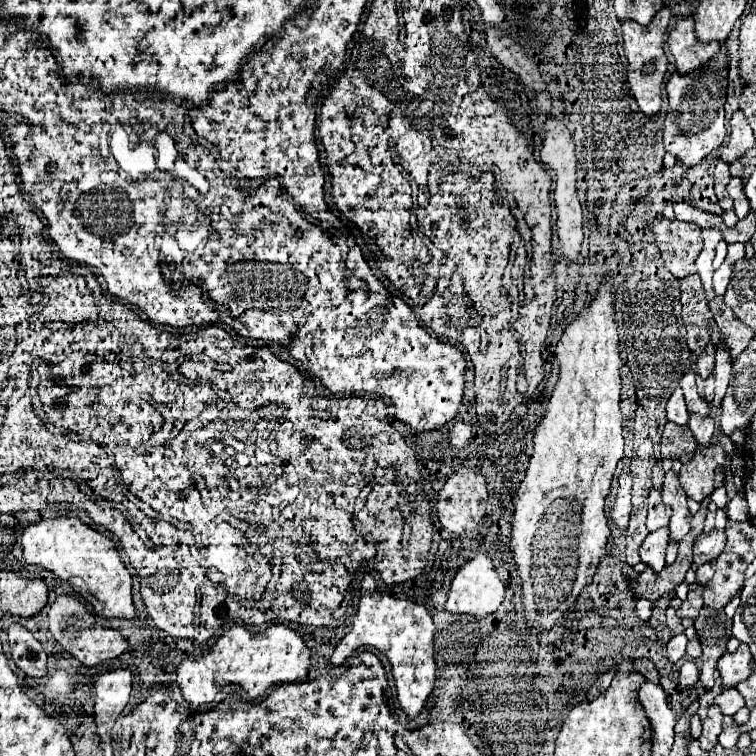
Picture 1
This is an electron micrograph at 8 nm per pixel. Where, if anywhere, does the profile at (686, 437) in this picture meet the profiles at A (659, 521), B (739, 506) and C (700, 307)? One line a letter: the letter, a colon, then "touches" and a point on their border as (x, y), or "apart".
A: apart
B: apart
C: apart

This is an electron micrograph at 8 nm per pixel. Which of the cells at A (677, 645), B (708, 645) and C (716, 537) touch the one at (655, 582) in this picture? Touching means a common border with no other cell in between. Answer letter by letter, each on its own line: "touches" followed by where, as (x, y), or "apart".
A: apart
B: apart
C: touches (692, 549)

